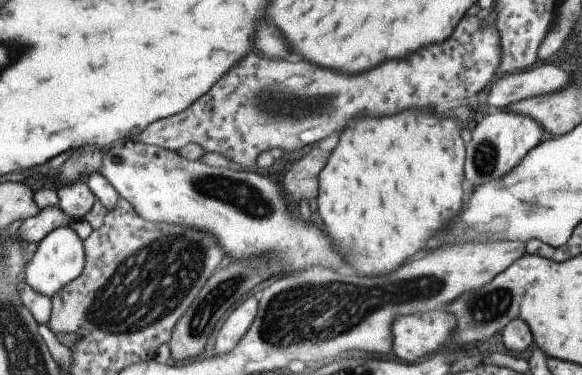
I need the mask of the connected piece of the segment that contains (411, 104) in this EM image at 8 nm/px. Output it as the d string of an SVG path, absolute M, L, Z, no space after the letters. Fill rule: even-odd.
M469 16L462 17L455 27L457 29L449 35L449 39L445 39L445 43L421 49L421 53L413 53L413 57L405 59L403 63L387 61L385 65L379 65L377 69L355 77L339 75L329 69L313 69L311 65L305 65L305 61L287 63L259 59L251 51L241 57L203 97L199 97L185 111L150 123L139 133L137 139L145 145L154 145L169 151L177 151L187 144L199 145L199 149L203 149L205 153L216 152L231 161L231 166L243 169L254 167L257 155L263 151L290 153L317 143L331 133L339 133L353 117L383 117L417 107L433 107L441 113L447 105L459 105L482 88L489 87L501 61L499 33L495 25L481 27L479 17Z

